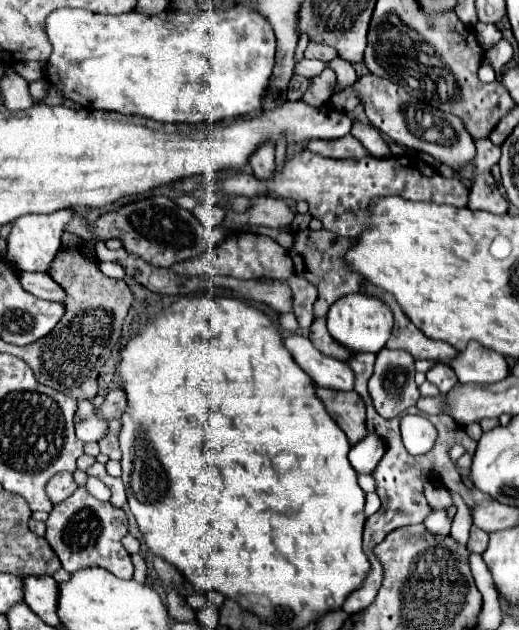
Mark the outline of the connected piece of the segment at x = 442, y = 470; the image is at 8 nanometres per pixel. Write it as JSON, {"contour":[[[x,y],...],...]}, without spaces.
{"contour":[[[357,354],[357,356],[353,356],[347,364],[349,364],[351,370],[355,372],[355,392],[363,398],[363,402],[365,402],[365,406],[367,406],[367,430],[373,432],[373,434],[377,434],[377,436],[381,436],[381,438],[385,440],[385,444],[387,444],[387,452],[385,452],[385,456],[381,458],[379,466],[375,468],[377,494],[379,494],[379,498],[381,498],[381,508],[379,508],[377,514],[373,514],[371,518],[367,518],[365,530],[363,530],[363,552],[365,552],[367,558],[369,558],[371,570],[367,572],[365,582],[363,582],[357,590],[353,590],[353,592],[347,596],[347,600],[343,602],[343,610],[345,610],[347,614],[355,614],[355,612],[361,612],[363,608],[367,608],[367,606],[375,600],[375,594],[377,594],[377,590],[379,590],[379,586],[381,586],[383,570],[381,570],[379,560],[377,560],[375,554],[373,554],[373,548],[375,548],[391,530],[401,528],[401,526],[421,524],[421,522],[429,516],[431,506],[427,504],[427,498],[425,498],[425,494],[423,494],[423,488],[425,488],[427,482],[433,480],[433,474],[437,474],[437,482],[439,482],[441,486],[445,486],[445,488],[451,490],[451,492],[457,492],[457,494],[463,498],[463,502],[467,504],[469,510],[473,510],[479,502],[483,502],[483,500],[493,500],[493,498],[491,498],[489,494],[481,492],[479,488],[475,488],[473,484],[469,484],[469,486],[463,484],[461,474],[457,472],[455,464],[453,464],[451,458],[449,458],[449,450],[451,450],[453,444],[461,444],[471,456],[475,454],[477,442],[467,436],[467,432],[465,432],[463,426],[459,426],[453,418],[447,418],[445,414],[437,414],[437,416],[435,416],[435,414],[429,414],[429,420],[433,422],[433,426],[435,426],[437,432],[439,432],[439,438],[437,438],[437,442],[435,442],[435,446],[433,446],[431,452],[427,452],[427,454],[423,454],[423,456],[411,456],[411,454],[405,450],[403,442],[401,442],[399,418],[395,418],[395,420],[385,420],[385,418],[381,418],[381,416],[375,412],[375,408],[373,408],[373,404],[371,404],[371,398],[369,398],[369,392],[367,392],[367,382],[369,382],[369,378],[371,378],[371,374],[373,374],[375,356],[373,356],[373,354]]]}

